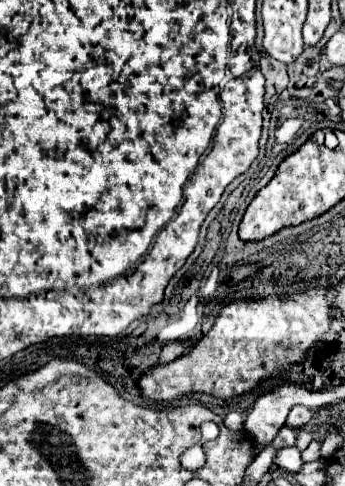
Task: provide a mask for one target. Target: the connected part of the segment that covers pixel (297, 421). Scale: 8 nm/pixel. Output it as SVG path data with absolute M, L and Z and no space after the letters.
M296 405L296 407L290 411L286 425L292 427L292 429L300 429L300 427L304 427L312 417L314 417L314 411L312 411L312 409L308 409L308 407L304 407L304 405Z

